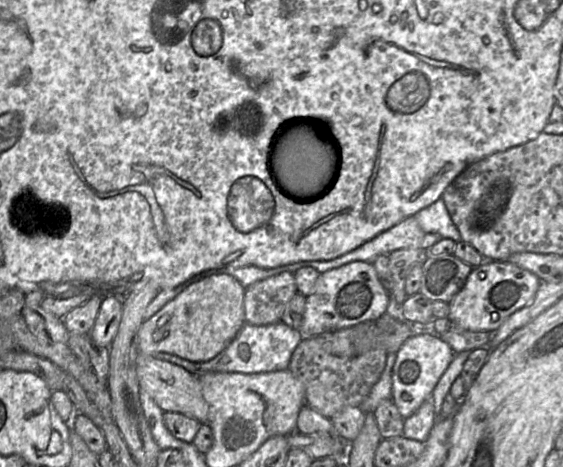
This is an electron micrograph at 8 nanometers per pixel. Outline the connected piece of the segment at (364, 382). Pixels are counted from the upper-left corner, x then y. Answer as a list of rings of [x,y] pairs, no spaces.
[[[324,335],[304,337],[295,348],[288,369],[304,385],[306,404],[331,418],[345,407],[358,407],[366,399],[385,369],[388,353],[375,349],[354,357],[342,357],[327,352],[322,347],[325,341]]]

